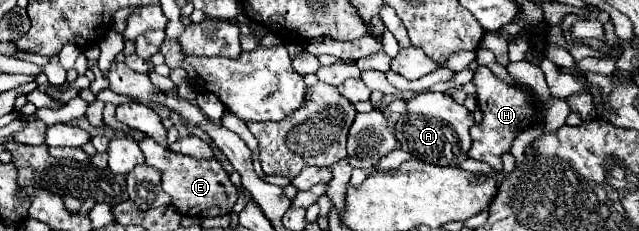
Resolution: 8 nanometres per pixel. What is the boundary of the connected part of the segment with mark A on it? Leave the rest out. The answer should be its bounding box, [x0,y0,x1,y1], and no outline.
[394,92,474,166]

